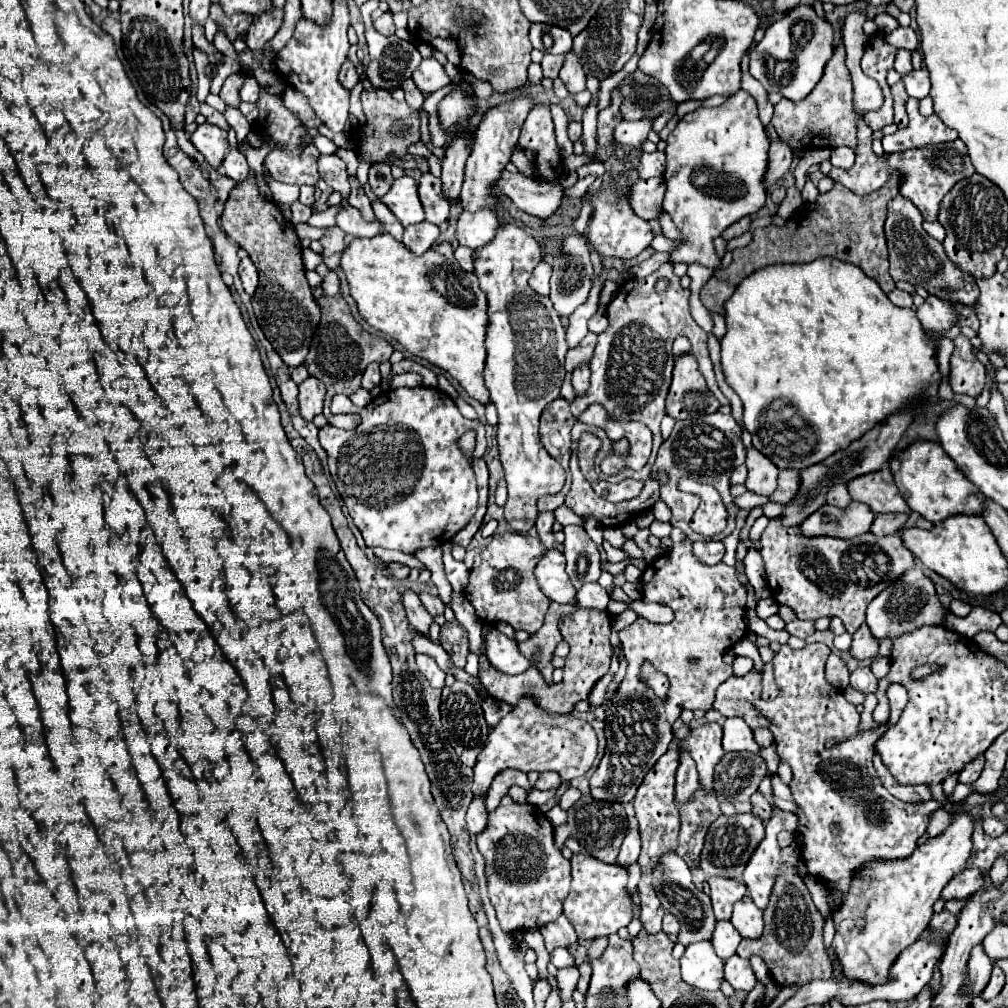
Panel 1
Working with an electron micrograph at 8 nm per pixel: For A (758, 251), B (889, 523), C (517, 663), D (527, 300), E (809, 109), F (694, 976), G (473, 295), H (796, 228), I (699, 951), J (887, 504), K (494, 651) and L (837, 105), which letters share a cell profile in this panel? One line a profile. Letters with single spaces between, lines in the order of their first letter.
A H
B
C K
D
E L
F I
G
J

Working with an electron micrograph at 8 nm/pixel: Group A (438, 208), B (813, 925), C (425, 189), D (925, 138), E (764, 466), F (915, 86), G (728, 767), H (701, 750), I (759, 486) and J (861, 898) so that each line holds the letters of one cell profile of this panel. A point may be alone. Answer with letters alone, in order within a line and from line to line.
A C
B
D
E I
F
G
H
J

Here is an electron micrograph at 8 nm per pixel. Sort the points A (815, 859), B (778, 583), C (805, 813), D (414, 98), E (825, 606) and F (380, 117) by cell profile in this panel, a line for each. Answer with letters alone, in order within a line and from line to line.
A C
B E
D
F

